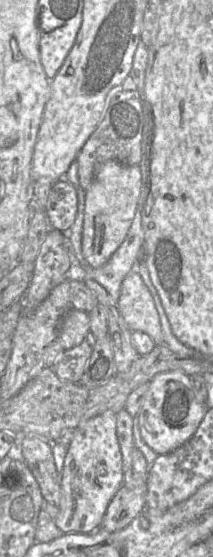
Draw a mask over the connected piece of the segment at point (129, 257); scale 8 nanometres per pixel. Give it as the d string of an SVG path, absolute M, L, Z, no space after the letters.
M145 159L142 163L139 163L141 175L142 175L142 186L141 192L138 200L138 204L136 207L135 215L132 220L131 226L127 232L127 235L118 249L111 255L109 260L102 266L97 268L90 267L84 260L82 255L82 229L83 229L83 219L84 219L84 207L85 207L85 191L81 188L79 184L78 178L78 165L77 162L74 161L71 163L68 168L66 174L64 175L64 179L70 182L77 191L78 197L78 207L76 218L74 223L70 227L67 232L64 234L67 236L73 254L74 254L74 271L75 275L79 276L81 279L91 278L94 279L97 283L99 283L108 293L111 303L117 306L118 299L120 296L121 284L126 275L132 270L136 270L136 264L138 263L139 257L143 252L143 244L144 244L144 231L142 227L142 209L144 207L145 201L148 196L148 187L144 186L144 174L147 174L147 160Z

